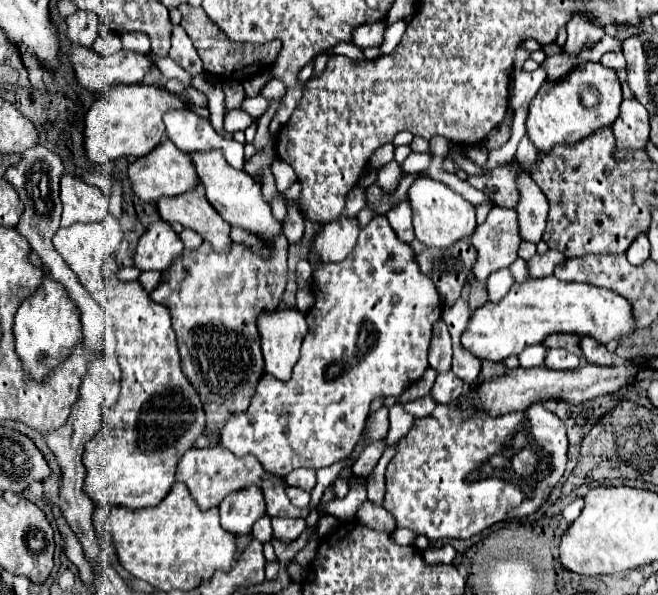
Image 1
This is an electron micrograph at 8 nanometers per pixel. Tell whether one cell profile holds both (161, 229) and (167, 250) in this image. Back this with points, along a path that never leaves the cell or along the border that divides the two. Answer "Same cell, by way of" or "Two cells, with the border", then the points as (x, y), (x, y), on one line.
Same cell, by way of (165, 233)

